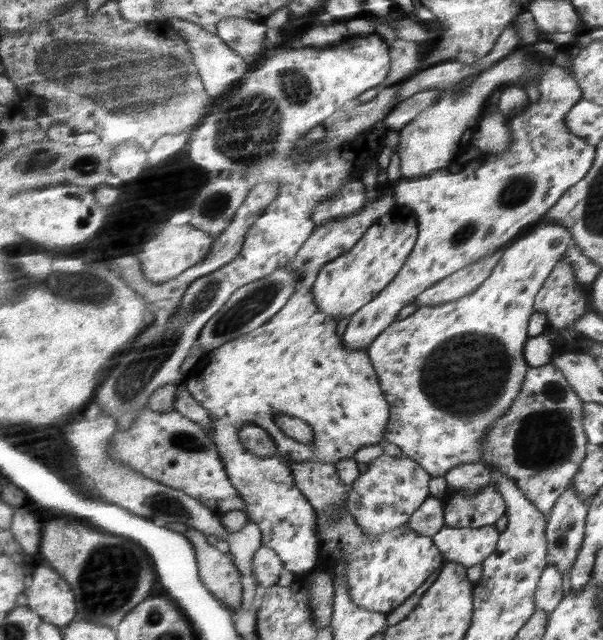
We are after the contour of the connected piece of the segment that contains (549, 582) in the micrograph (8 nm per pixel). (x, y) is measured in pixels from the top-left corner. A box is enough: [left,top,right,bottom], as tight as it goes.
[536,563,564,614]

